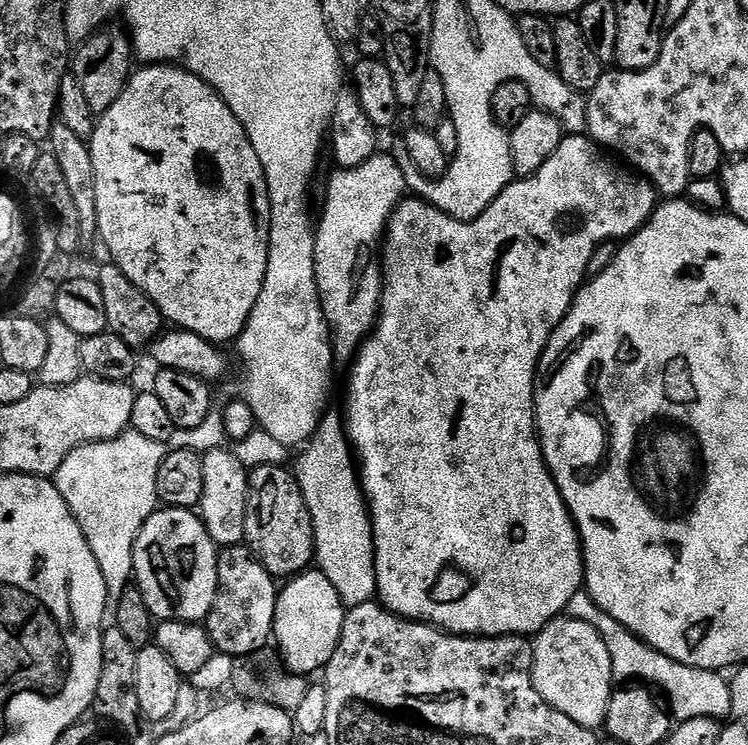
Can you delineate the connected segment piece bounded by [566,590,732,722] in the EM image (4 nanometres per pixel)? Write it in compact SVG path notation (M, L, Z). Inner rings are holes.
M586 590L576 592L574 598L570 598L566 612L571 619L586 622L594 626L598 634L602 634L602 642L606 642L606 650L610 650L613 681L643 682L648 686L657 684L668 695L667 703L670 705L671 715L680 722L692 718L710 718L720 722L731 717L732 685L725 677L723 680L720 672L698 670L694 666L682 666L682 662L674 662L674 658L666 658L666 654L654 650L646 642L638 639L633 632L626 630L622 622L614 622L614 618L610 618L606 610L599 608Z

